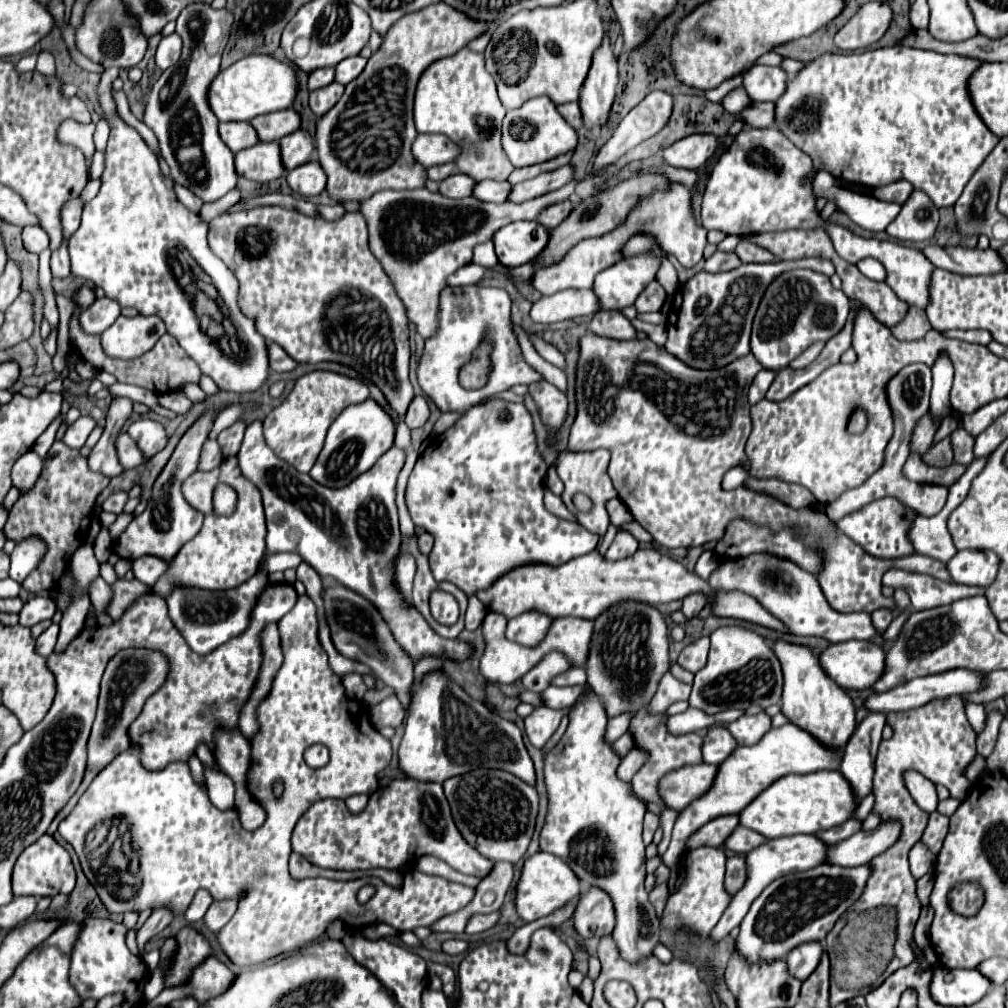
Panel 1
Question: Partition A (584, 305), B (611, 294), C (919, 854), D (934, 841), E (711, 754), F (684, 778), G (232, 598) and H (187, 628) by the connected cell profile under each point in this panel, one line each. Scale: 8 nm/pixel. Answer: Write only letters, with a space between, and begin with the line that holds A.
A
B
C
D
E
F
G H

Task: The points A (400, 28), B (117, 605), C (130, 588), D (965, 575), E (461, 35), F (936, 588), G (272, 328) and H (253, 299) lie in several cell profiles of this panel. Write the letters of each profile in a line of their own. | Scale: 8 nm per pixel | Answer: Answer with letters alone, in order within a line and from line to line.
A E
B C
D
F
G H

